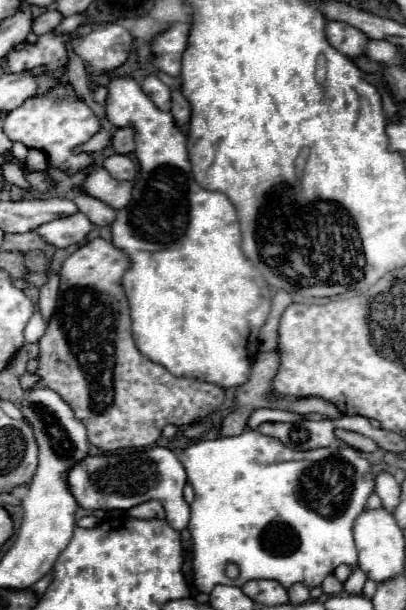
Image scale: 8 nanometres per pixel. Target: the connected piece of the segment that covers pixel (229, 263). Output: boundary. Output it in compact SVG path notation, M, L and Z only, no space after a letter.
M112 75L108 85L108 97L106 97L106 117L110 123L114 123L116 127L134 127L136 129L136 159L140 163L140 175L134 183L134 195L132 201L118 211L114 223L112 223L112 243L126 251L130 255L130 269L124 275L124 289L130 301L130 317L132 317L132 331L134 331L134 339L136 339L136 347L138 351L148 357L152 363L164 365L172 375L176 377L190 377L190 379L198 379L198 381L206 381L206 383L214 383L222 389L228 387L238 387L242 383L248 381L250 377L250 367L252 367L252 355L248 351L248 343L258 343L258 333L260 327L266 323L268 311L270 311L270 287L266 293L266 281L262 279L262 273L254 267L254 263L242 253L240 243L242 243L242 235L240 235L240 227L238 227L238 217L234 211L234 205L226 199L226 195L222 193L212 193L202 189L190 169L190 159L188 159L188 151L186 151L186 137L180 133L180 129L174 125L174 119L170 113L158 109L152 99L140 89L140 85L132 79L132 77L118 77Z

